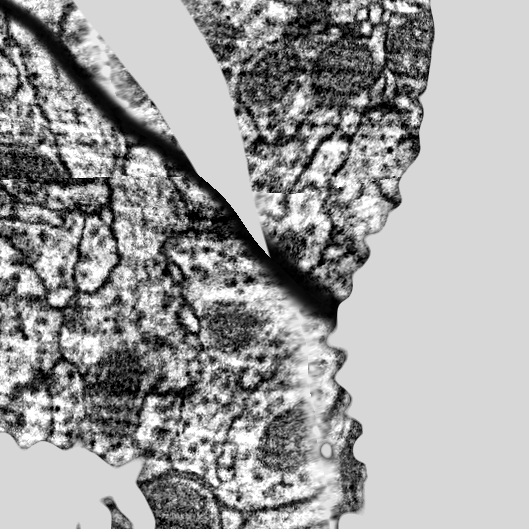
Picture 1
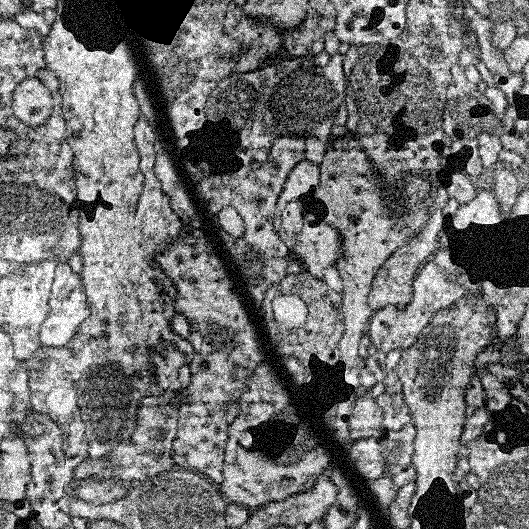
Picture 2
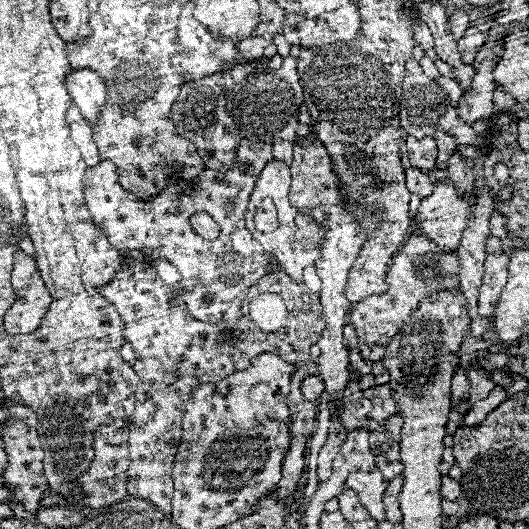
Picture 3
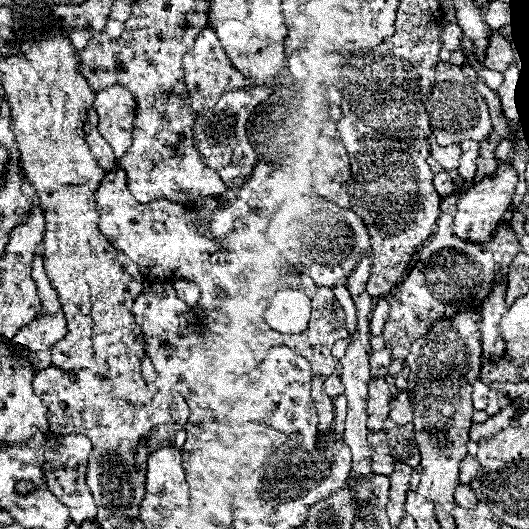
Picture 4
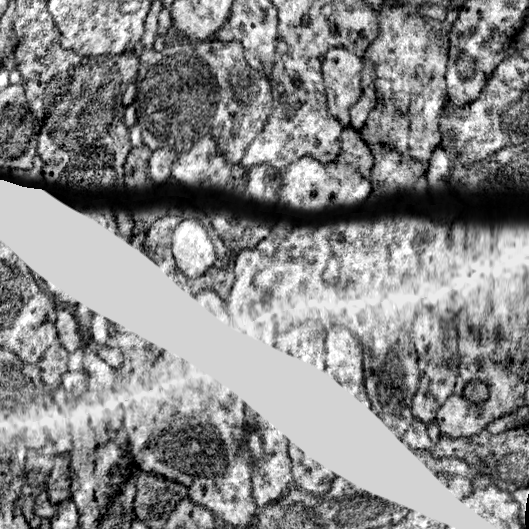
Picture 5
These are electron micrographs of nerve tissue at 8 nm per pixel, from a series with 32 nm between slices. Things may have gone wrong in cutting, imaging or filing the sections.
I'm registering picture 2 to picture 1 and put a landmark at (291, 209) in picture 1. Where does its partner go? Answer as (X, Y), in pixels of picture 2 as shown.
(247, 230)

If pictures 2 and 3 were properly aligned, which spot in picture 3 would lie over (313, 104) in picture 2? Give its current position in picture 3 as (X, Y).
(273, 106)

